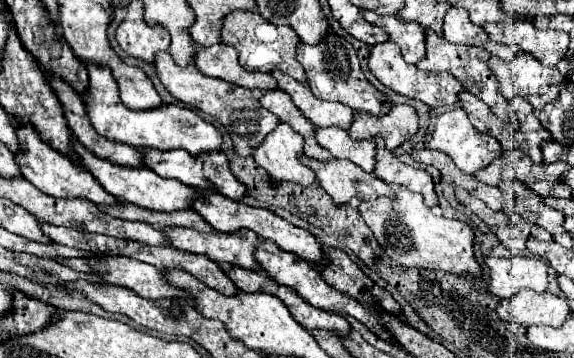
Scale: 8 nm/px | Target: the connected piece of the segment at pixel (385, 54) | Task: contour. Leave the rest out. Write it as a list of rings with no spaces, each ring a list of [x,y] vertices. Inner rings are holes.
[[[387,41],[387,43],[379,43],[375,47],[371,47],[371,55],[369,55],[369,71],[389,89],[393,89],[399,95],[423,101],[429,107],[453,107],[459,103],[457,93],[463,91],[463,85],[451,77],[449,73],[429,73],[429,71],[421,71],[415,65],[405,63],[401,49]]]

